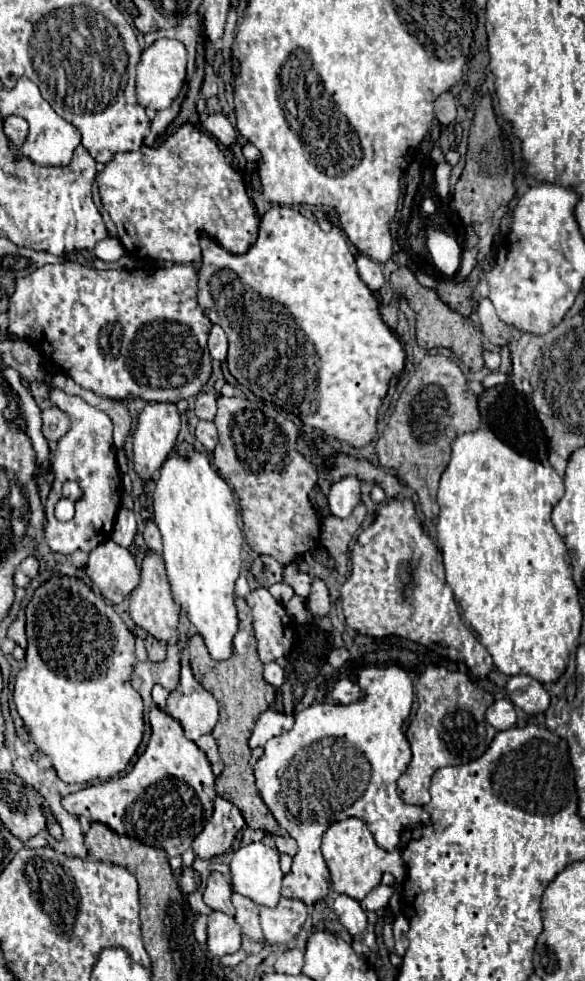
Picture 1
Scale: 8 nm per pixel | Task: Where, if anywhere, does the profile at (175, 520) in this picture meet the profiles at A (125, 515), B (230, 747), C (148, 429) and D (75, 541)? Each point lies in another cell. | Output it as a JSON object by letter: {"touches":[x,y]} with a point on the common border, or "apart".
{"A":"apart","B":{"touches":[233,639]},"C":{"touches":[163,464]},"D":"apart"}

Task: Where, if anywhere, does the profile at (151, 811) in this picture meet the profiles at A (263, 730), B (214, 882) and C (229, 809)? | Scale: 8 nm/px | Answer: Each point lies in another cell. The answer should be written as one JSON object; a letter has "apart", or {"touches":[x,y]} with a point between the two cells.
{"A":"apart","B":"apart","C":{"touches":[205,824]}}

